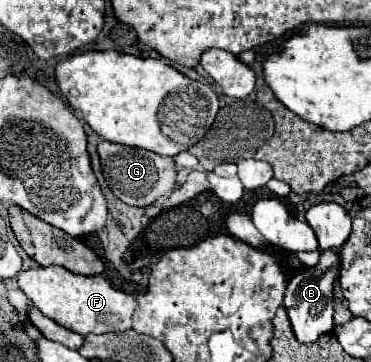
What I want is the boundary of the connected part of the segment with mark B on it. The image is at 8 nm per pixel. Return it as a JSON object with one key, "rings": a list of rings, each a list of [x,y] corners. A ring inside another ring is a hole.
{"rings":[[[323,251],[315,267],[307,267],[305,271],[299,271],[289,281],[283,305],[297,341],[313,343],[321,335],[333,329],[333,289],[337,277],[339,277],[339,255],[335,251]]]}

